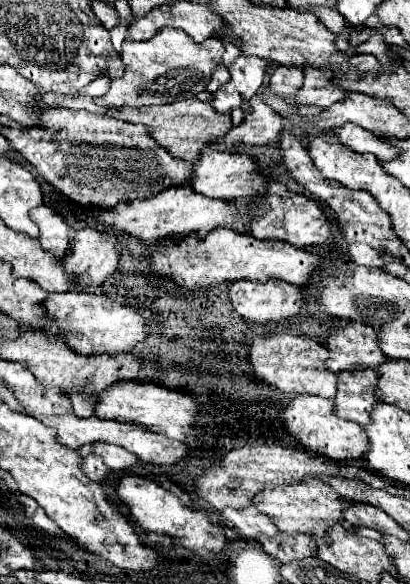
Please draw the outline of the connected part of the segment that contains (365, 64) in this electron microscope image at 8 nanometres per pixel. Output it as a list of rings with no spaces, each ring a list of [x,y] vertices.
[[[355,55],[353,59],[351,59],[351,63],[357,67],[357,69],[361,69],[361,71],[379,71],[381,69],[381,65],[377,63],[377,59],[373,57],[373,55]]]

